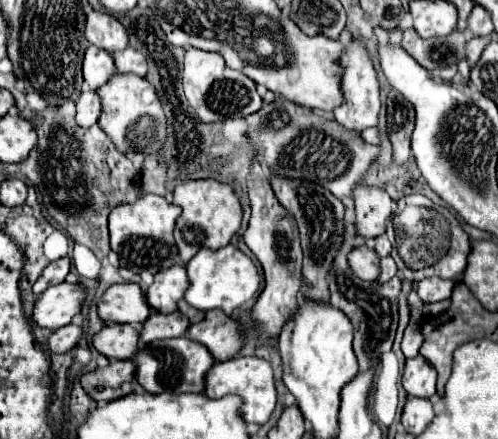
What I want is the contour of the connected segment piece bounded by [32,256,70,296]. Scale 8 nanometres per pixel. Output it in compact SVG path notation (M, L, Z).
M64 256L64 258L60 258L60 260L50 262L50 264L42 270L40 278L34 282L32 292L34 292L36 296L38 296L38 294L42 294L48 286L60 284L60 282L66 278L66 274L68 274L68 272L70 272L70 258L68 258L68 256Z

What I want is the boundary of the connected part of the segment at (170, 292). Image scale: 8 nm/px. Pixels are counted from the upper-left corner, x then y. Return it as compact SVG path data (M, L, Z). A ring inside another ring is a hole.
M174 264L166 270L160 270L154 276L152 286L146 290L146 300L154 310L170 314L176 310L176 302L182 298L184 290L186 290L186 268Z

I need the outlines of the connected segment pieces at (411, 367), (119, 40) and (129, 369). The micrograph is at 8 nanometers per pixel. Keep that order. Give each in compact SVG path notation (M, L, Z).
M420 354L416 358L408 358L402 386L410 396L430 398L436 392L436 370Z
M92 12L86 18L86 40L106 52L116 52L128 46L128 34L124 26L106 12Z
M110 360L108 366L104 368L96 368L92 372L86 372L82 378L80 378L80 384L84 388L84 392L96 400L96 402L110 402L110 400L116 400L116 398L122 398L126 394L132 392L130 384L134 382L134 362L132 360Z

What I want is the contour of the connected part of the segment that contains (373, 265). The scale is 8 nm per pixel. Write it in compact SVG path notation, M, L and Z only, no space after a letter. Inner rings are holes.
M358 246L348 254L348 264L350 264L352 272L362 280L372 282L378 278L378 274L380 274L378 262L380 262L380 258L376 256L376 252L366 246Z

